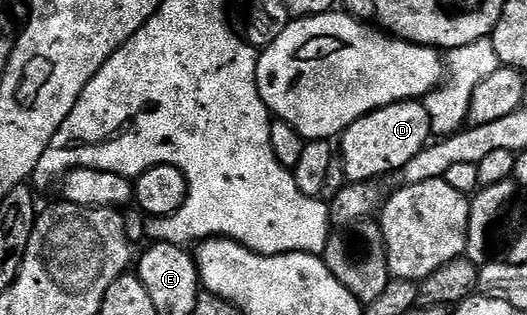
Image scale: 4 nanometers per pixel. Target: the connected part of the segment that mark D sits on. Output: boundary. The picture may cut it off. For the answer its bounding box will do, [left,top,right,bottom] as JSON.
[339,100,431,183]

